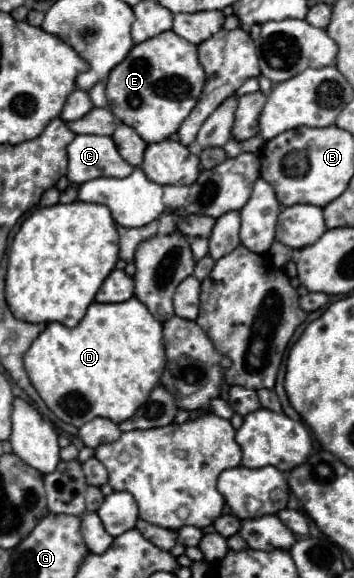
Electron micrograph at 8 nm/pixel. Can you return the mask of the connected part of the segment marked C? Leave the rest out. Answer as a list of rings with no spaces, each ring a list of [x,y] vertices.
[[[75,136],[75,140],[67,146],[67,154],[67,178],[73,184],[83,184],[101,176],[125,178],[133,172],[133,166],[125,164],[109,136]]]

